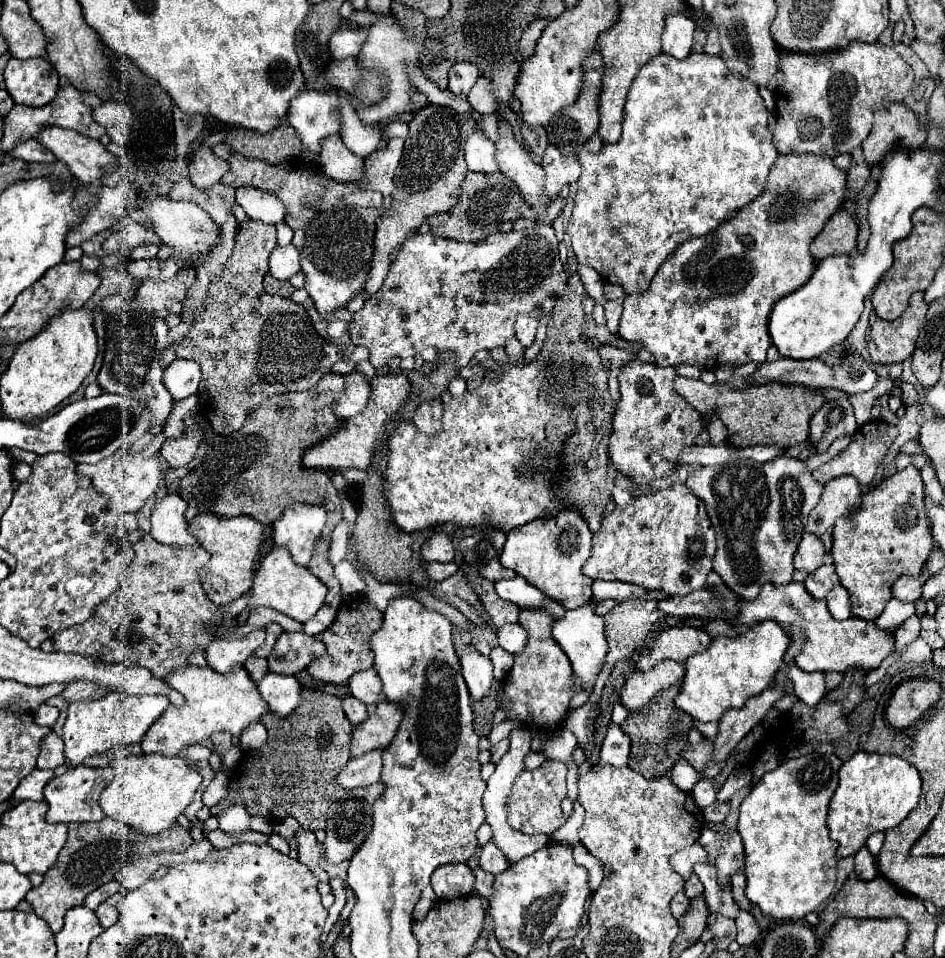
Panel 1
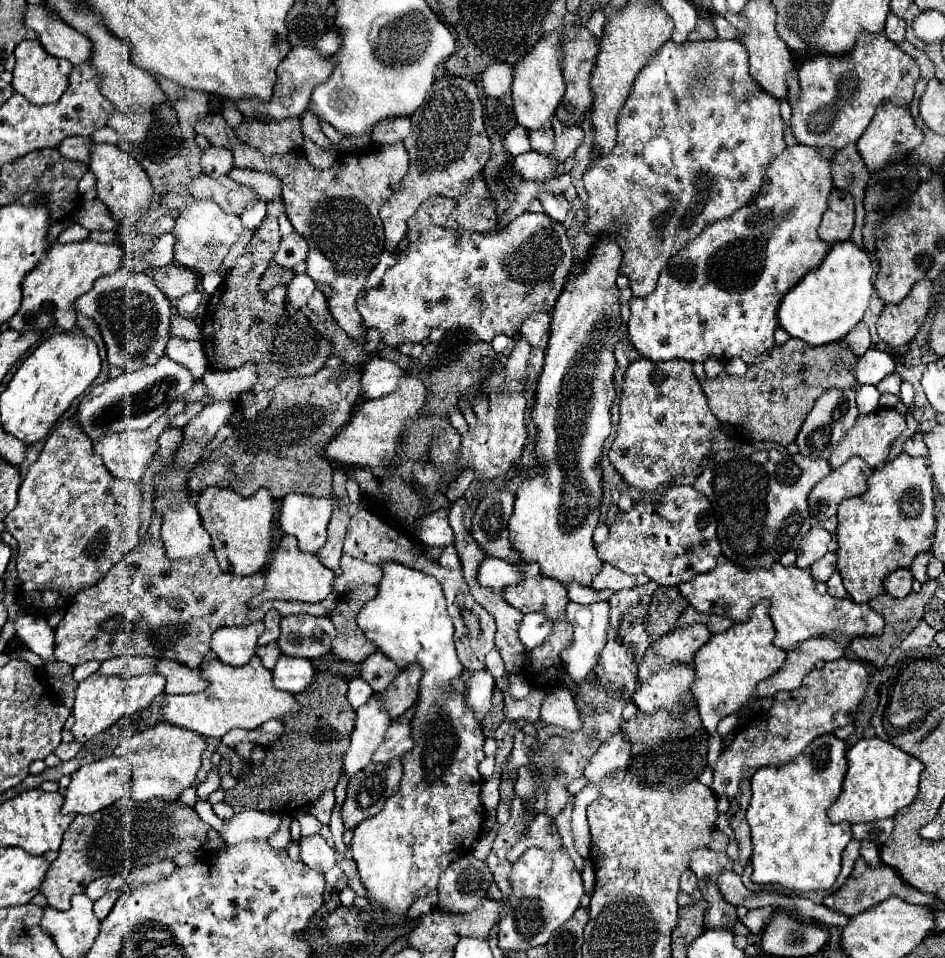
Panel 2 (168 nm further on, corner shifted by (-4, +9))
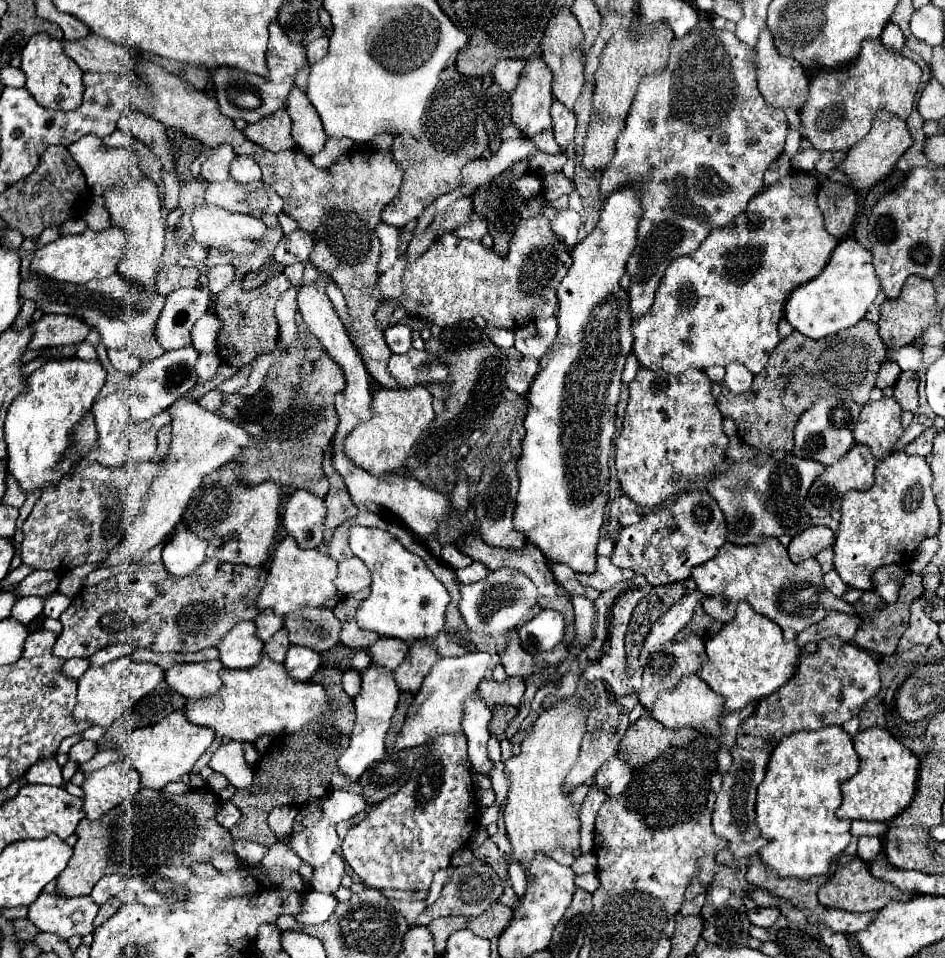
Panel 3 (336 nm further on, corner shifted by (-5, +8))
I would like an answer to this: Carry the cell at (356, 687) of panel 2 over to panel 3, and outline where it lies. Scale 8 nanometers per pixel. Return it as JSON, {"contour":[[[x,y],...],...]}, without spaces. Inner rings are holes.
{"contour":[[[354,669],[344,671],[344,673],[342,673],[342,687],[344,687],[344,691],[346,691],[350,697],[354,697],[356,691],[360,689],[360,673],[354,671]]]}

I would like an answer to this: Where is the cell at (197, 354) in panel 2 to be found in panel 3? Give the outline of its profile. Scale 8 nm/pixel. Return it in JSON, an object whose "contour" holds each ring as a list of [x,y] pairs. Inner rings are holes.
{"contour":[[[176,289],[166,295],[164,309],[156,323],[158,343],[168,349],[186,347],[192,343],[190,329],[194,321],[208,311],[210,293],[206,289]]]}

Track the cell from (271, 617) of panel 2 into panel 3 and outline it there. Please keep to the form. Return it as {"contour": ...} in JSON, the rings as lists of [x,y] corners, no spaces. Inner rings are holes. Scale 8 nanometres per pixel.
{"contour":[[[272,609],[260,611],[260,615],[254,619],[258,637],[260,637],[262,641],[268,641],[278,629],[282,629],[282,621],[284,621],[284,619],[280,619]]]}

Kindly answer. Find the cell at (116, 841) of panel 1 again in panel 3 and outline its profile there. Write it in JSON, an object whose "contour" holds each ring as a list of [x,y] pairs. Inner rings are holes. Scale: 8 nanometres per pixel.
{"contour":[[[140,789],[132,803],[122,803],[114,807],[104,819],[90,821],[82,819],[76,835],[78,841],[74,845],[74,857],[68,861],[64,873],[58,875],[58,895],[62,897],[78,897],[90,895],[92,887],[100,877],[120,873],[120,875],[144,875],[162,865],[192,865],[192,863],[210,863],[216,851],[232,851],[232,837],[228,829],[224,829],[216,821],[216,813],[220,809],[220,799],[216,793],[206,789],[192,789],[182,795],[170,795],[154,789]]]}

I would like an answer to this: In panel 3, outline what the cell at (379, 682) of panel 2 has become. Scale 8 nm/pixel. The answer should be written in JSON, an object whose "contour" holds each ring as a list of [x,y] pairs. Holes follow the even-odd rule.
{"contour":[[[382,637],[370,647],[372,661],[390,671],[394,671],[404,661],[406,653],[408,653],[408,643],[404,643],[402,639],[392,639],[392,637]]]}

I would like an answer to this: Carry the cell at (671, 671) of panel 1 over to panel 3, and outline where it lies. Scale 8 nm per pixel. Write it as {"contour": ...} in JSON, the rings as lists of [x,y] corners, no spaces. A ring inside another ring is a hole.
{"contour":[[[686,675],[676,689],[666,691],[656,701],[656,707],[652,707],[650,717],[660,721],[668,729],[680,729],[680,727],[692,727],[692,729],[704,729],[708,735],[716,737],[722,735],[720,719],[724,717],[724,699],[716,695],[698,675]]]}

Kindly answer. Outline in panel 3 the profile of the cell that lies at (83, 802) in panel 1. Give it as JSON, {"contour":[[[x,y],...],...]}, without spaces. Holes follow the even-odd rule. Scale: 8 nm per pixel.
{"contour":[[[126,761],[112,763],[86,775],[84,813],[88,819],[100,819],[124,801],[132,801],[140,791],[140,775]]]}

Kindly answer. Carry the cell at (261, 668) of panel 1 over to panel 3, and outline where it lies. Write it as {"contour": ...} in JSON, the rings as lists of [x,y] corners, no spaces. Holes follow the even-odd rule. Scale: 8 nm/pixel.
{"contour":[[[280,629],[274,637],[270,637],[270,641],[266,641],[266,645],[264,645],[264,653],[266,653],[272,661],[282,663],[284,657],[286,657],[288,647],[290,647],[288,631],[286,631],[286,629]]]}

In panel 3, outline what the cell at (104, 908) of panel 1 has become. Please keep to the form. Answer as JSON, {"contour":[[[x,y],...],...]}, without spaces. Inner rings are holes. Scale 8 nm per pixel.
{"contour":[[[112,897],[108,903],[104,903],[104,905],[100,905],[100,911],[98,911],[98,915],[96,915],[96,919],[94,919],[94,929],[96,927],[100,927],[100,925],[104,925],[116,911],[118,911],[118,907],[120,907],[122,903],[120,903],[120,899],[118,897]]]}

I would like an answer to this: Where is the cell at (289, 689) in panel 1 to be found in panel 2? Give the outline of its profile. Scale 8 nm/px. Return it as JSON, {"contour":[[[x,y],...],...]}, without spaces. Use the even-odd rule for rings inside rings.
{"contour":[[[281,656],[273,668],[273,684],[277,690],[297,694],[309,686],[313,674],[315,670],[307,658]]]}

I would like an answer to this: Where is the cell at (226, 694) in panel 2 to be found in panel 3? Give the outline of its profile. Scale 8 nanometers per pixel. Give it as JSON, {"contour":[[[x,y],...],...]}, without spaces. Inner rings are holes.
{"contour":[[[266,655],[256,667],[222,669],[220,675],[224,685],[218,695],[186,701],[186,717],[196,725],[212,727],[218,737],[252,743],[264,733],[296,733],[328,711],[328,697],[322,685],[290,679],[284,663],[276,663]]]}

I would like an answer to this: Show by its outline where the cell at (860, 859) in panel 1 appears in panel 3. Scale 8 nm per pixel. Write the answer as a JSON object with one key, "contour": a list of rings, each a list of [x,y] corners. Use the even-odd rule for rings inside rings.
{"contour":[[[860,837],[858,839],[858,857],[864,861],[876,859],[876,855],[882,851],[882,839],[880,837]]]}

